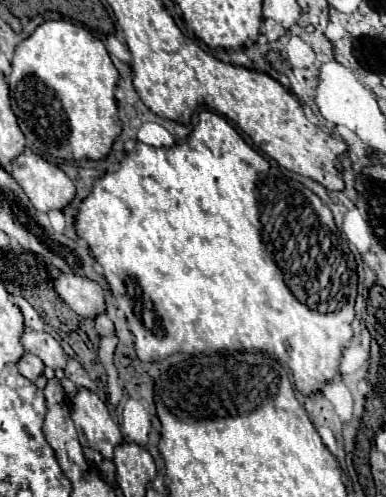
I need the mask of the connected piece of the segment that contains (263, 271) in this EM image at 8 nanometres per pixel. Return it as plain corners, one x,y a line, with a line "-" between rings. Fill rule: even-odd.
209,110
201,112
199,124
195,126
193,134
187,140
175,144
173,148
153,148
153,146
139,142
135,152
129,154
121,162
121,170
109,172
95,182
91,194
83,200
83,204
79,208
75,230
79,234
79,238
83,238
89,244
93,256
97,258
97,262
105,270
105,278
109,282
109,288
111,288
119,308
125,312
129,326
131,326
131,332
135,334
135,352
137,352
139,360
159,362
159,360
165,360
167,356
177,354
177,352
195,354
195,352
221,352
221,350
241,350
241,348
243,350
261,350
269,356
275,356
279,362
283,362
291,368
291,372
295,376
293,378
294,384
303,396
319,392
327,382
331,382
339,374
339,362
341,362
343,348
353,338
351,322
355,318
357,262
355,262
345,238
339,234
339,230
333,222
331,210
319,200
319,196
315,196
301,182
285,176
269,160
265,160
257,150
253,150
243,140
243,136
223,116
209,112

